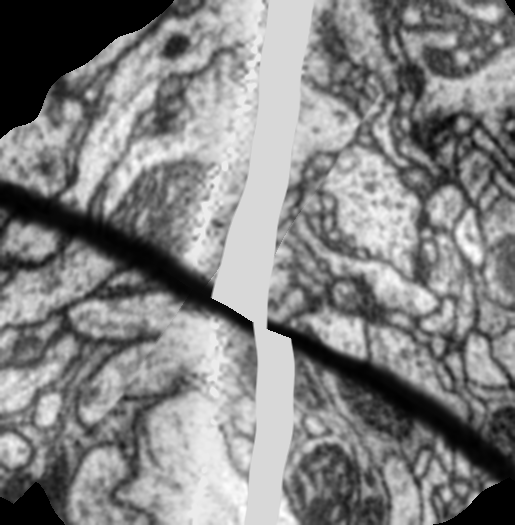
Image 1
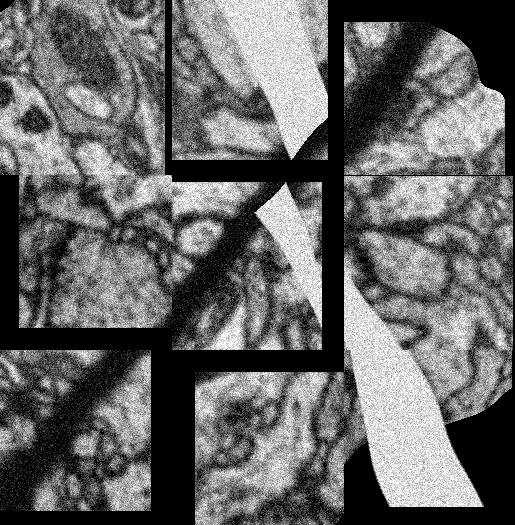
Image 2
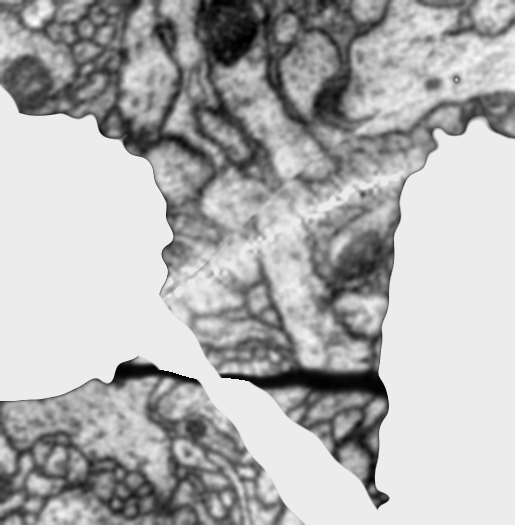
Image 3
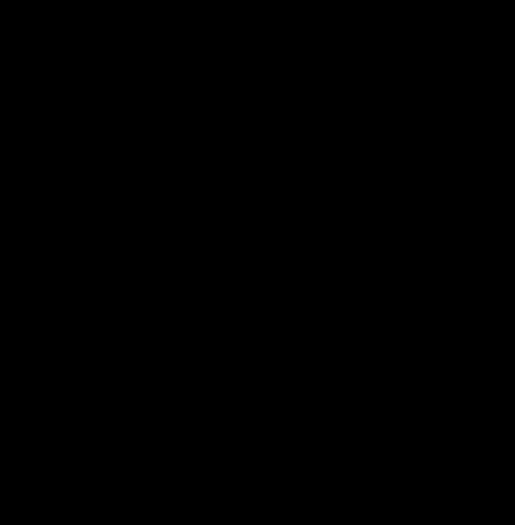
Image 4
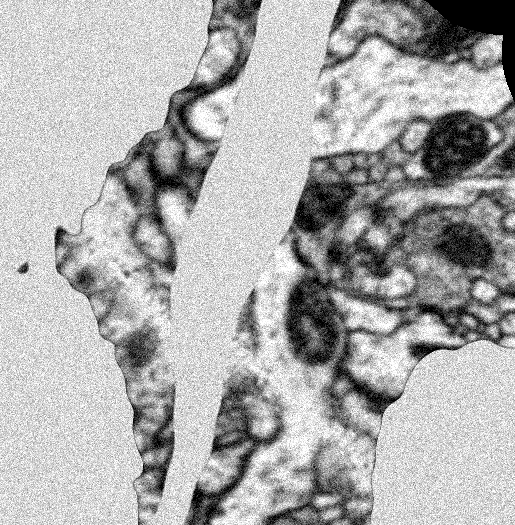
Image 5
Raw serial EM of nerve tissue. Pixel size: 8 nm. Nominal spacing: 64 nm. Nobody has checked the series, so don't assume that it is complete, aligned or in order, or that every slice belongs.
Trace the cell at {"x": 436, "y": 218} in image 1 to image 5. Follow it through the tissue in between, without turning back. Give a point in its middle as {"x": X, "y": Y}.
{"x": 219, "y": 467}

